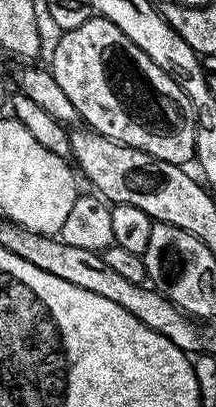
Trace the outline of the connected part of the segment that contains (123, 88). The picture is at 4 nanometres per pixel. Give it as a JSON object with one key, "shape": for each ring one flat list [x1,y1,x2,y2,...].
{"shape":[[95,16,88,20,88,24,63,30,57,37,54,55,48,61,50,75,56,84,60,84,68,100,76,104,79,119,89,129,123,142,125,146,140,148,140,152,148,152,148,156,156,156,156,160,168,160,168,164,185,167,194,162,198,120,194,116,193,104,188,96,184,96,184,92,180,92,176,80,172,80,164,68,152,64,152,60,148,60,148,56,144,56,144,52,140,52,140,48,136,48,136,44,132,44,132,40,128,40,120,28,116,28,116,24]]}

